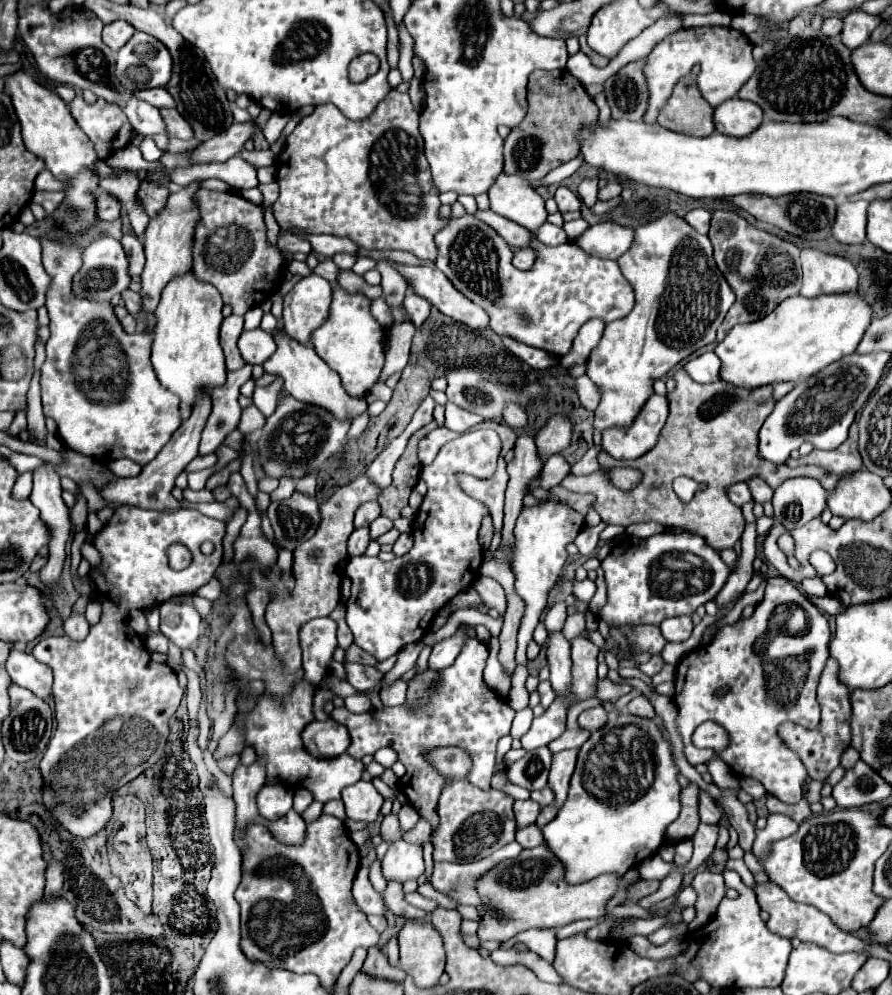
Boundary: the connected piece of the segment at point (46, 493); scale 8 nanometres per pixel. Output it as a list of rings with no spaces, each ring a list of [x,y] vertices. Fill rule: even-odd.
[[[43,463],[33,473],[33,505],[41,511],[47,527],[51,529],[53,541],[49,541],[49,563],[39,571],[45,585],[53,585],[63,569],[65,561],[65,543],[69,539],[69,509],[61,499],[61,483],[51,463]]]

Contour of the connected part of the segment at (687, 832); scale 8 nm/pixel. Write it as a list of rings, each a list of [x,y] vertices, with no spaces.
[[[691,783],[687,789],[681,791],[681,815],[669,825],[669,831],[667,831],[669,841],[689,839],[697,831],[697,825],[699,825],[697,795],[699,795],[699,787],[695,783]]]

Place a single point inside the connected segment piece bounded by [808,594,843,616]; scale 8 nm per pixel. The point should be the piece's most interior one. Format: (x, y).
(830, 604)

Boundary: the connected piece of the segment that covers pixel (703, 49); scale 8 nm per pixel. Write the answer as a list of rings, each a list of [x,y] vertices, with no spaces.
[[[701,27],[701,29],[681,29],[677,33],[667,35],[663,41],[659,41],[653,51],[645,57],[643,73],[649,87],[649,107],[643,115],[645,123],[655,123],[659,111],[665,107],[667,99],[671,97],[673,87],[691,73],[691,67],[695,63],[701,63],[701,71],[697,75],[697,87],[707,99],[709,105],[719,105],[725,99],[731,99],[737,95],[737,91],[747,83],[747,79],[755,71],[755,59],[751,55],[751,43],[749,39],[731,29],[731,27]]]

